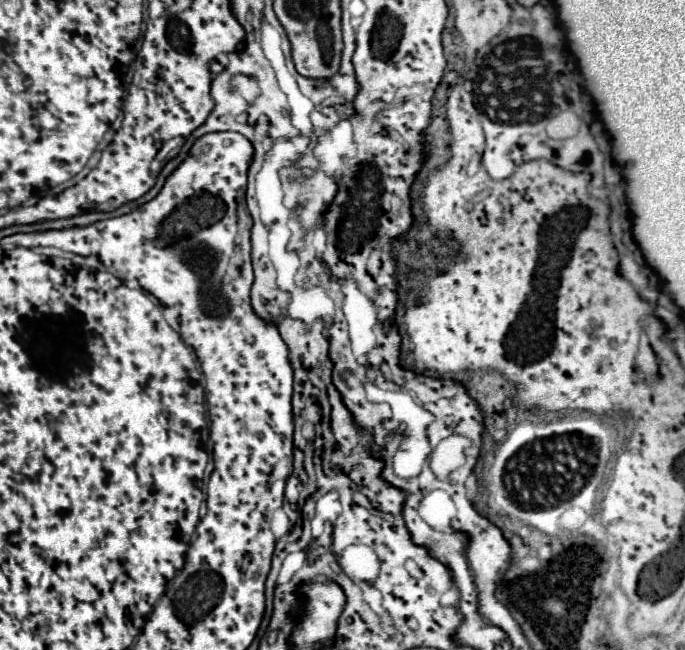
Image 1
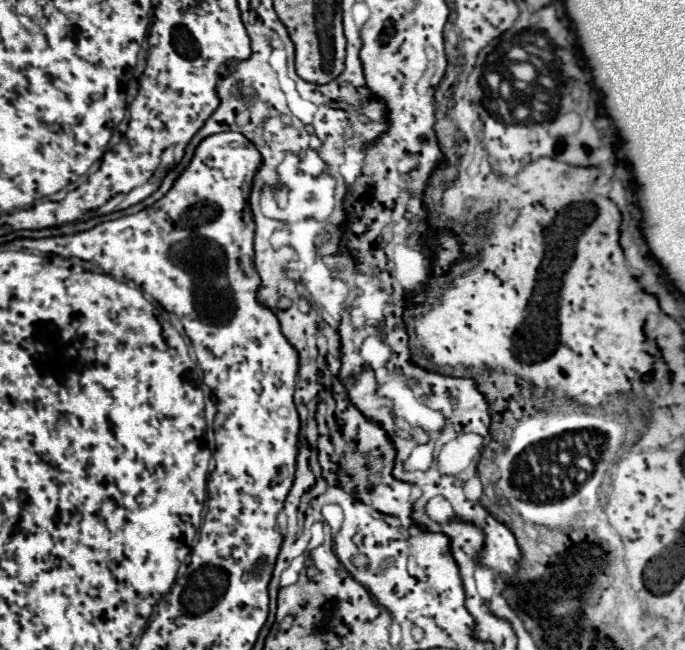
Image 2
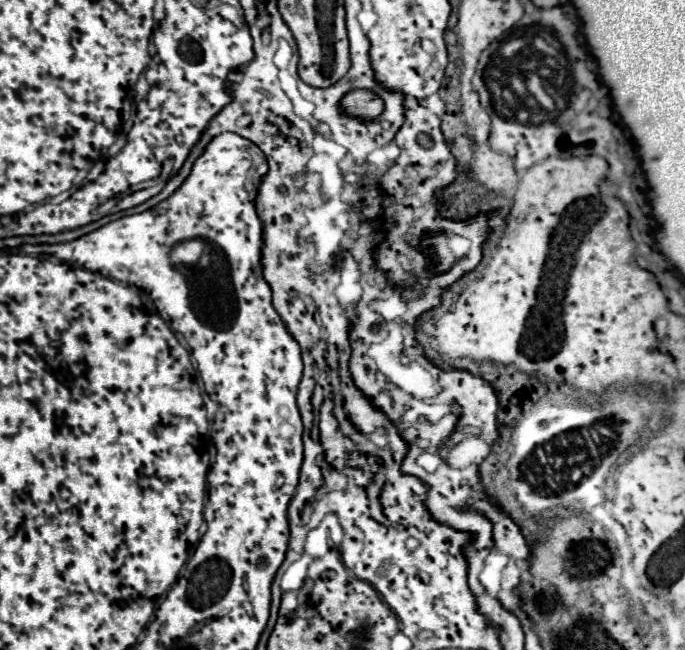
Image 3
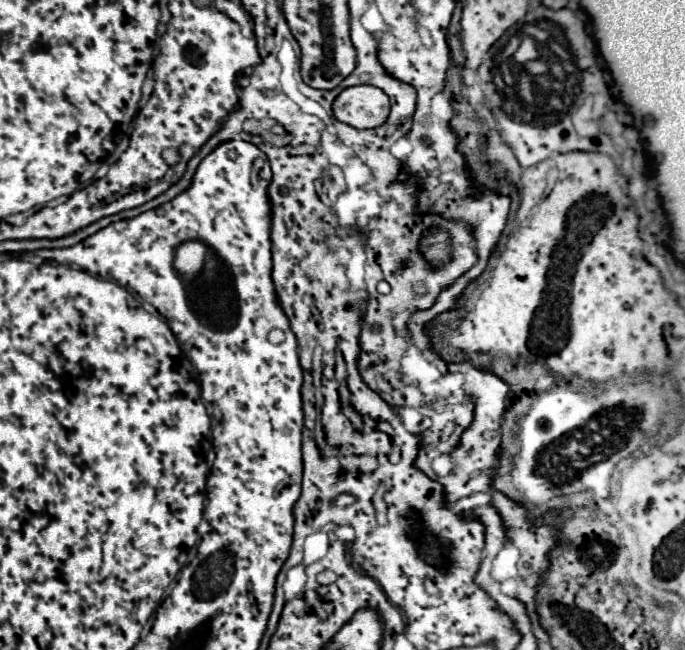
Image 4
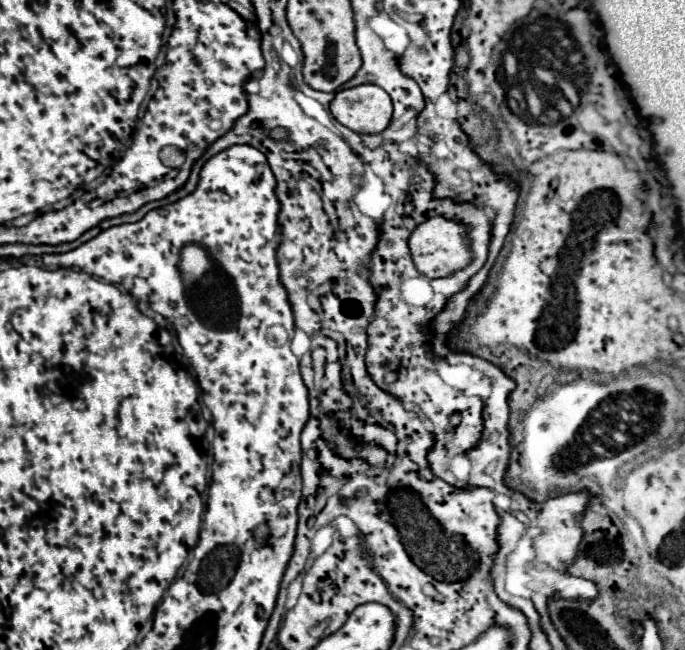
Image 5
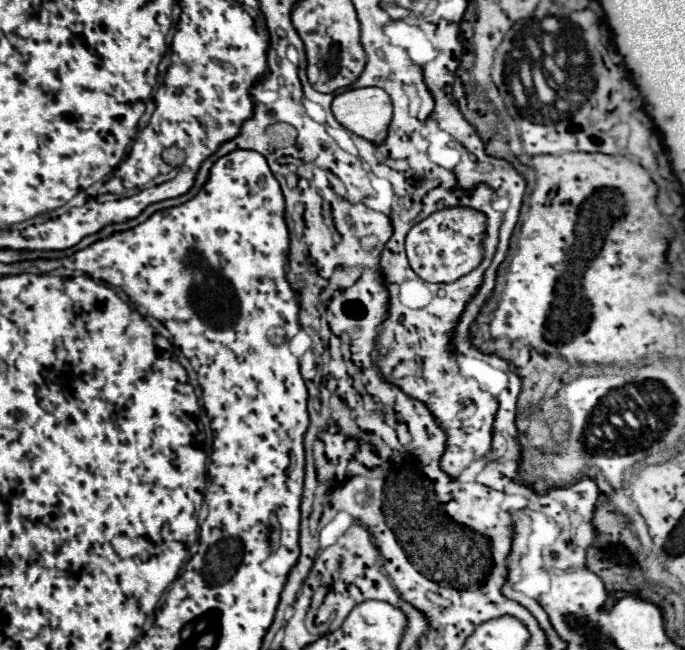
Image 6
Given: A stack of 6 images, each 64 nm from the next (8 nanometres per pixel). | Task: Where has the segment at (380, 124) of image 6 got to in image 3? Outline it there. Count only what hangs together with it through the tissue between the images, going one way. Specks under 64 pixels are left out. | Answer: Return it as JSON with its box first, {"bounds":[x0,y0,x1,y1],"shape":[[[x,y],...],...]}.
{"bounds":[340,88,384,122],"shape":[[[366,88],[350,90],[342,100],[340,100],[340,112],[344,112],[350,118],[358,118],[362,122],[372,122],[384,112],[384,100]]]}

